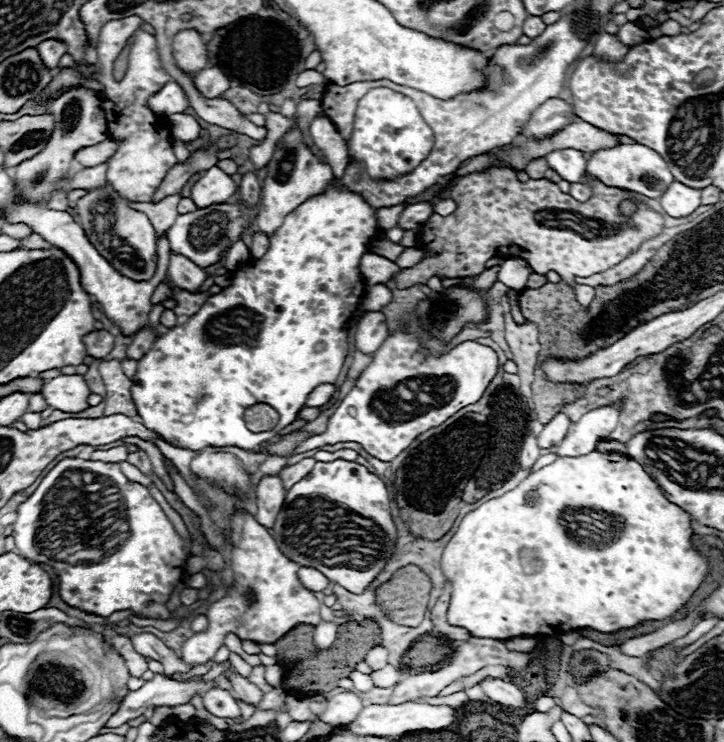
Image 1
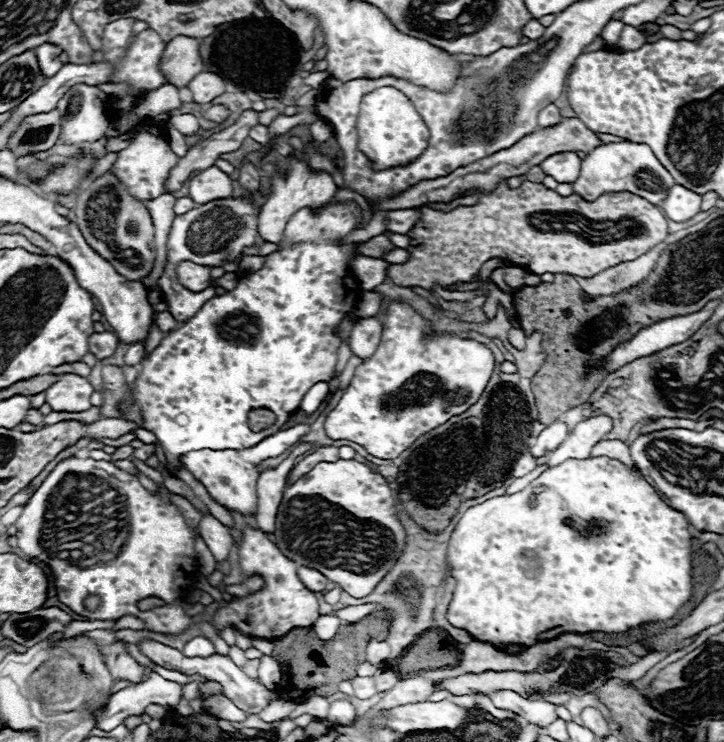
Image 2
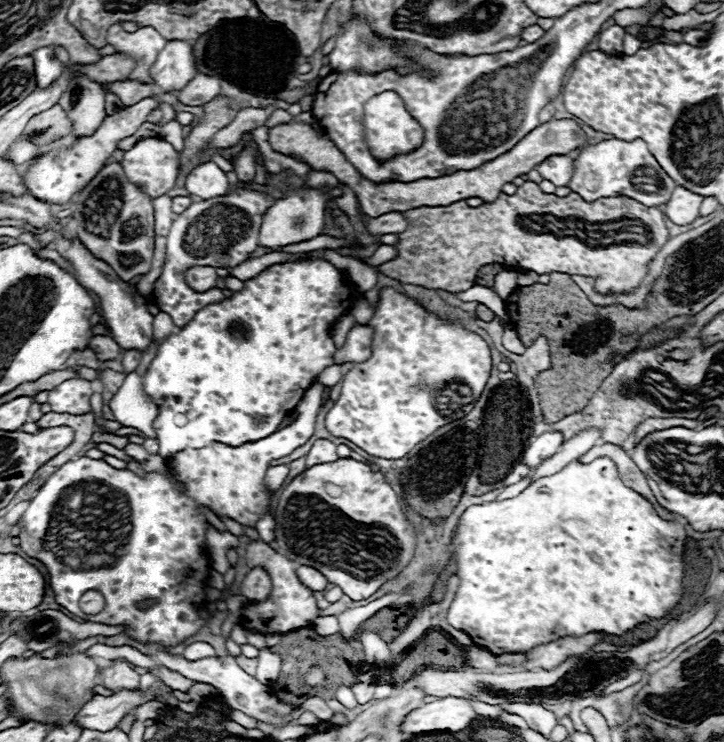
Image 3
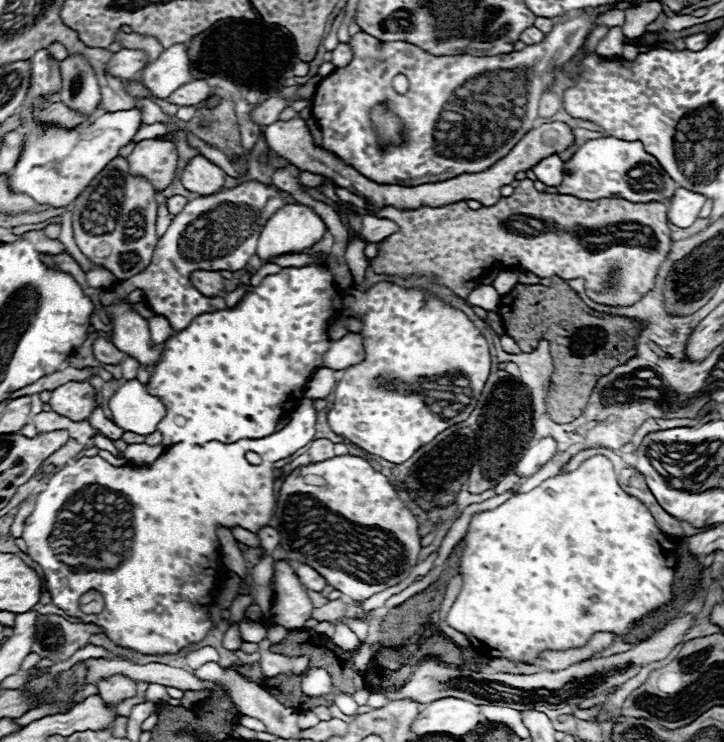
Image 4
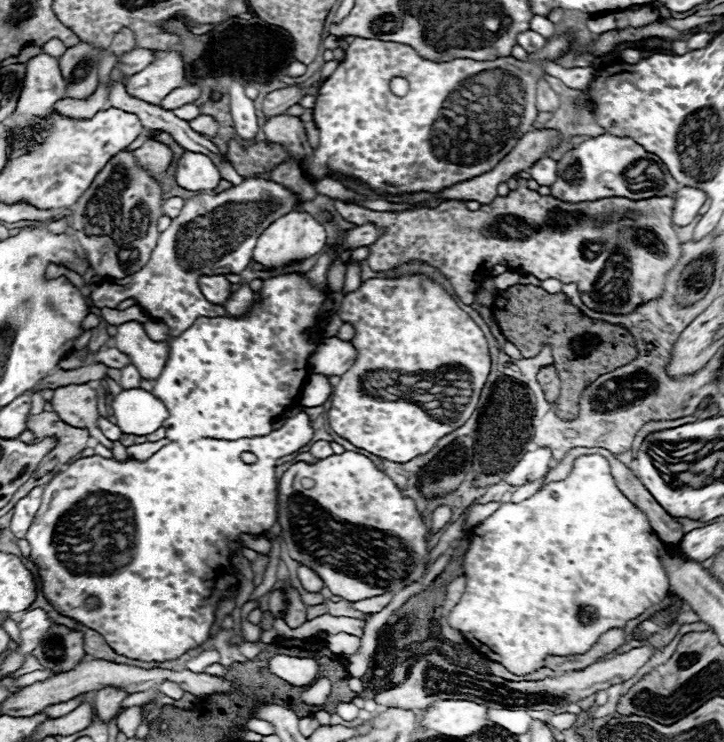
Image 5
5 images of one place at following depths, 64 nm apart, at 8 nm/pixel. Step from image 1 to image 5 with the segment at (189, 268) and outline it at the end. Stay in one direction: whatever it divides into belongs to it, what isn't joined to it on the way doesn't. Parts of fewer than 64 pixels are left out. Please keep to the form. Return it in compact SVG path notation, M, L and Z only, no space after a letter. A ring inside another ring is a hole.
M202 276L200 288L206 300L210 300L212 304L224 306L226 300L232 296L232 284L224 276Z

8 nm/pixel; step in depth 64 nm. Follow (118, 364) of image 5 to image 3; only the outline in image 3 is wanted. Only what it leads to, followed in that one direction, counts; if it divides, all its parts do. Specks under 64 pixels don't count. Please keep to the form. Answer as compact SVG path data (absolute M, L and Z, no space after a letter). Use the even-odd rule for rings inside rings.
M94 336L90 340L90 348L94 350L98 360L116 360L120 356L120 346L110 336Z

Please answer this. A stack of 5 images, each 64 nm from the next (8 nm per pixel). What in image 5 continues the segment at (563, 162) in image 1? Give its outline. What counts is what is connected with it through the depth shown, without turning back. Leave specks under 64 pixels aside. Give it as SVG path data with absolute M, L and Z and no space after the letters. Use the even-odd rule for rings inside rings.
M542 156L532 168L530 168L532 180L536 180L540 186L550 186L556 180L556 160Z

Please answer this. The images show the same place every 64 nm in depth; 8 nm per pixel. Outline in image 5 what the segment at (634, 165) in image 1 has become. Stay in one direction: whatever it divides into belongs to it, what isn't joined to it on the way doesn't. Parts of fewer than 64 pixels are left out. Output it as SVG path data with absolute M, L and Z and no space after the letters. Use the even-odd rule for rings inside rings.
M600 134L600 136L584 140L582 144L578 144L574 150L568 150L558 160L558 178L550 186L550 196L558 198L562 202L572 202L572 204L592 202L592 200L610 198L610 196L624 196L630 200L642 200L642 198L652 198L652 196L668 196L668 194L674 194L678 188L680 188L678 182L674 180L674 176L668 172L668 168L664 166L664 162L656 154L646 152L640 144L636 144L628 136L620 138L614 134ZM636 160L654 160L664 174L664 186L656 186L656 188L646 190L646 192L632 192L628 188L624 172Z

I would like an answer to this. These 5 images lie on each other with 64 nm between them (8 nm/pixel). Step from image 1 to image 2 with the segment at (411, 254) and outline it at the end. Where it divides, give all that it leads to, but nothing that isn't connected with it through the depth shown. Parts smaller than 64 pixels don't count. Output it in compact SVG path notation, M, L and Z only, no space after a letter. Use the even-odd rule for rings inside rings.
M394 248L394 250L386 252L386 254L382 256L382 260L390 262L390 264L398 264L398 262L404 262L404 260L408 260L408 252L406 252L404 248Z

